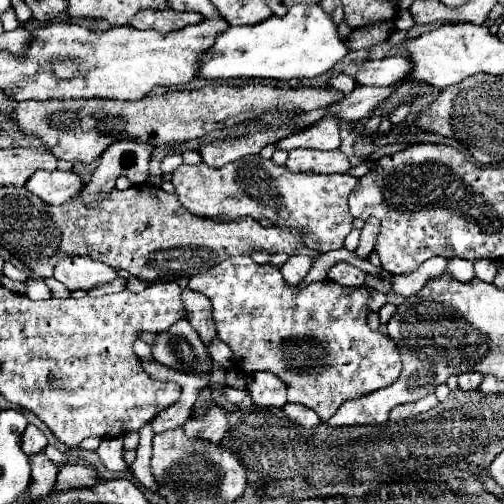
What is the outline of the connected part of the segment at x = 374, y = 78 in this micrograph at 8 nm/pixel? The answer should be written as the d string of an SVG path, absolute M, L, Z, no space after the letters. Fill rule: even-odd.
M389 56L379 60L353 62L343 68L343 74L351 76L359 86L389 86L397 84L401 76L409 72L409 60L405 56Z

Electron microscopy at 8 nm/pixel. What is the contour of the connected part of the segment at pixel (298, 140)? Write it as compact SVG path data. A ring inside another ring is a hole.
M323 120L321 124L287 136L285 140L277 142L279 150L293 150L293 148L317 148L317 150L337 150L339 148L339 124L337 120Z

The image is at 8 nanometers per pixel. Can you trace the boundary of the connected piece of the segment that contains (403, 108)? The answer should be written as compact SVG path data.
M405 102L405 104L401 104L401 106L397 106L393 112L389 112L389 120L391 120L391 124L393 126L401 126L401 122L407 118L407 114L409 114L409 104Z

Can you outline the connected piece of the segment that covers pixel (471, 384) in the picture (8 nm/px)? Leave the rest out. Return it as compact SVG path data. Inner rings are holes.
M465 372L465 374L459 374L459 388L461 390L475 390L477 384L481 384L483 376L479 372Z

